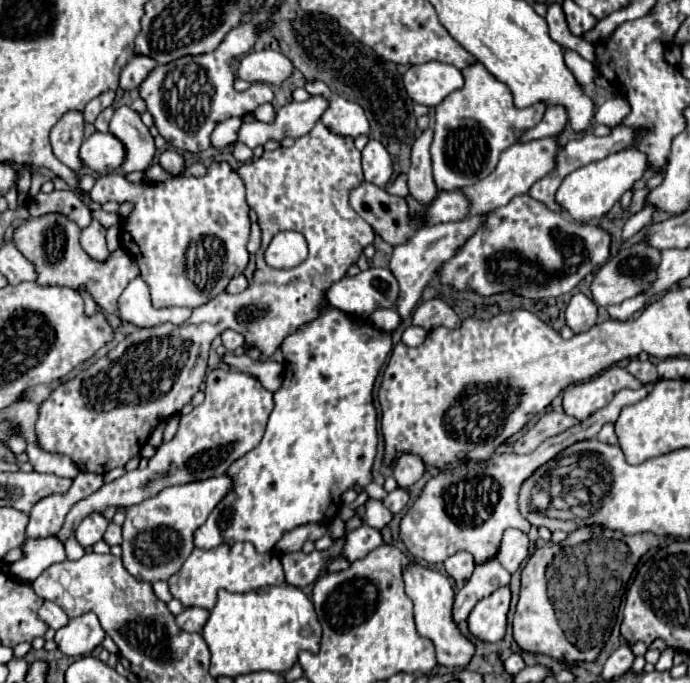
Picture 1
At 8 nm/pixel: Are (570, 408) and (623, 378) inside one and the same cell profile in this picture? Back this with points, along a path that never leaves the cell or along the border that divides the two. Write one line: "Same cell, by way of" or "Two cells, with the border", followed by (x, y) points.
Same cell, by way of (614, 372)

